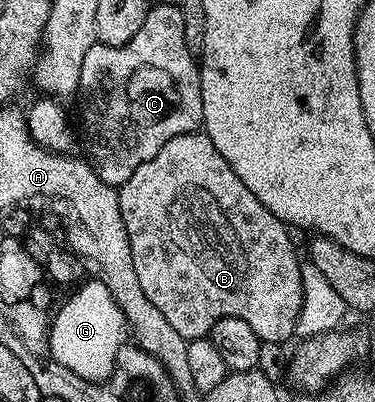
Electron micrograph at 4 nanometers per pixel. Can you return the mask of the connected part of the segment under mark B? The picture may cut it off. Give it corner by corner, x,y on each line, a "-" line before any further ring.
203,133
175,135
170,141
166,141
166,145
162,145
162,149
158,149
158,153
154,153
150,161
134,169
130,181
119,187
118,198
122,221
126,225
126,233
130,241
130,253
134,257
134,273
138,273
138,283
142,285
142,291
146,293
146,297
150,297
158,313
162,313
162,317
166,317
166,321
170,321
172,328
177,333
182,333
184,339
203,340
211,332
217,319
226,317
238,317
246,321
246,325
254,329
261,343
287,344
288,338
296,335
298,313
302,309
302,273
300,272
302,259
296,256
296,247
288,236
289,228
281,219
274,217
274,213
270,213
270,209
266,209
266,205
262,205
262,201
258,201
258,197
254,197
254,193
250,193
250,189
246,189
242,181
238,181
238,173
234,173
226,157
222,157
222,153
214,149
214,141
210,141
208,135

